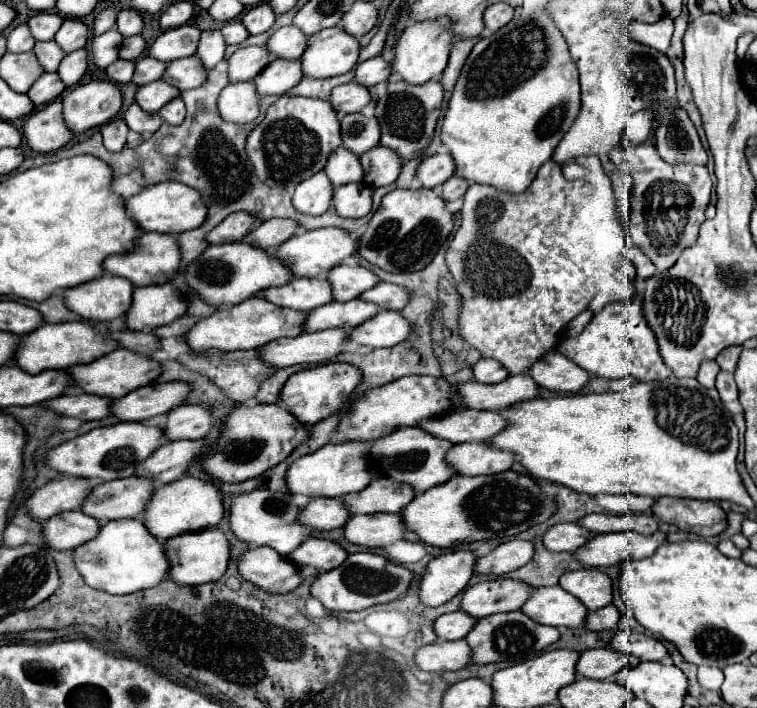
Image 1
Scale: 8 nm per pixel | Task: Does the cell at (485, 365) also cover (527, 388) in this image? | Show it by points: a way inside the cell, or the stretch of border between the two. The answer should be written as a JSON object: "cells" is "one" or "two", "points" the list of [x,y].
{"cells":"two","points":[[475,380],[482,384],[495,384],[501,383],[501,381],[504,381],[510,375]]}

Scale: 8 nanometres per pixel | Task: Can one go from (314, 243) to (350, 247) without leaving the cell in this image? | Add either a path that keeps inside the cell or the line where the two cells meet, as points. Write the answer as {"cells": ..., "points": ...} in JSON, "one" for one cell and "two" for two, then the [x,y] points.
{"cells":"one","points":[[332,245]]}

